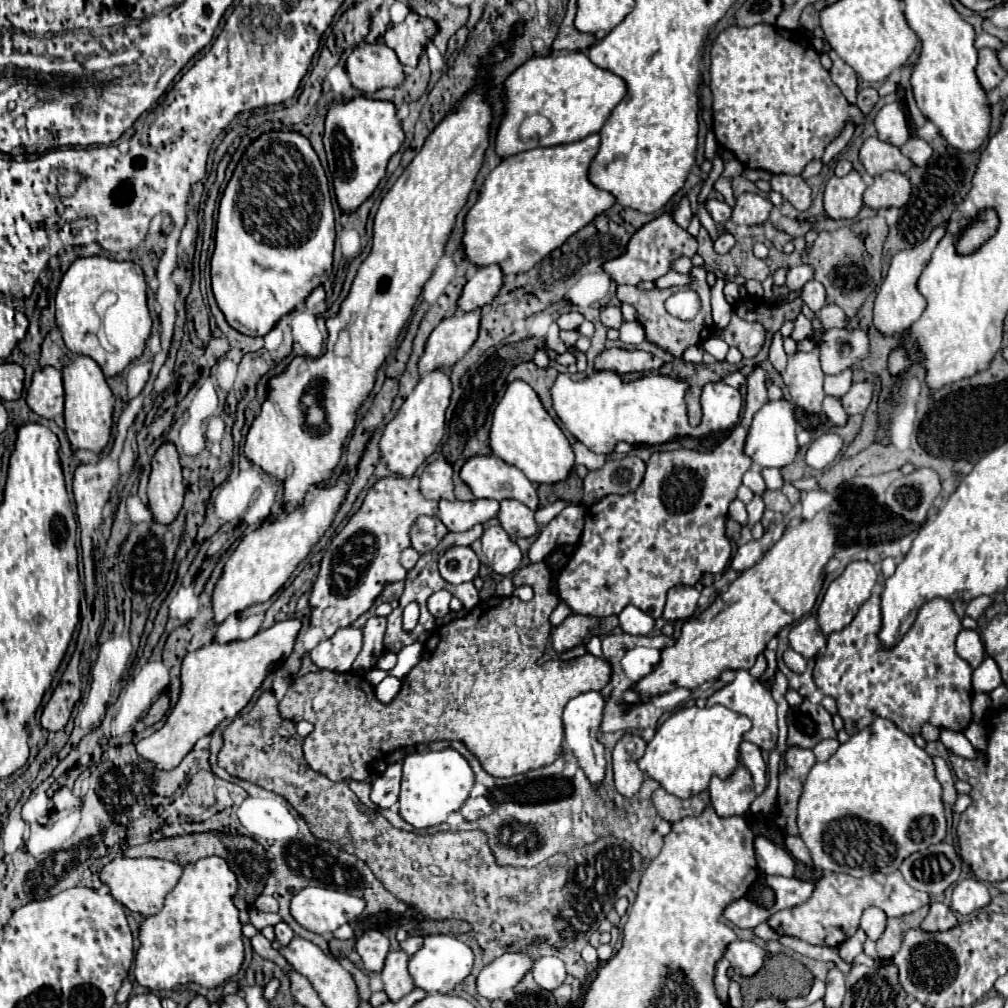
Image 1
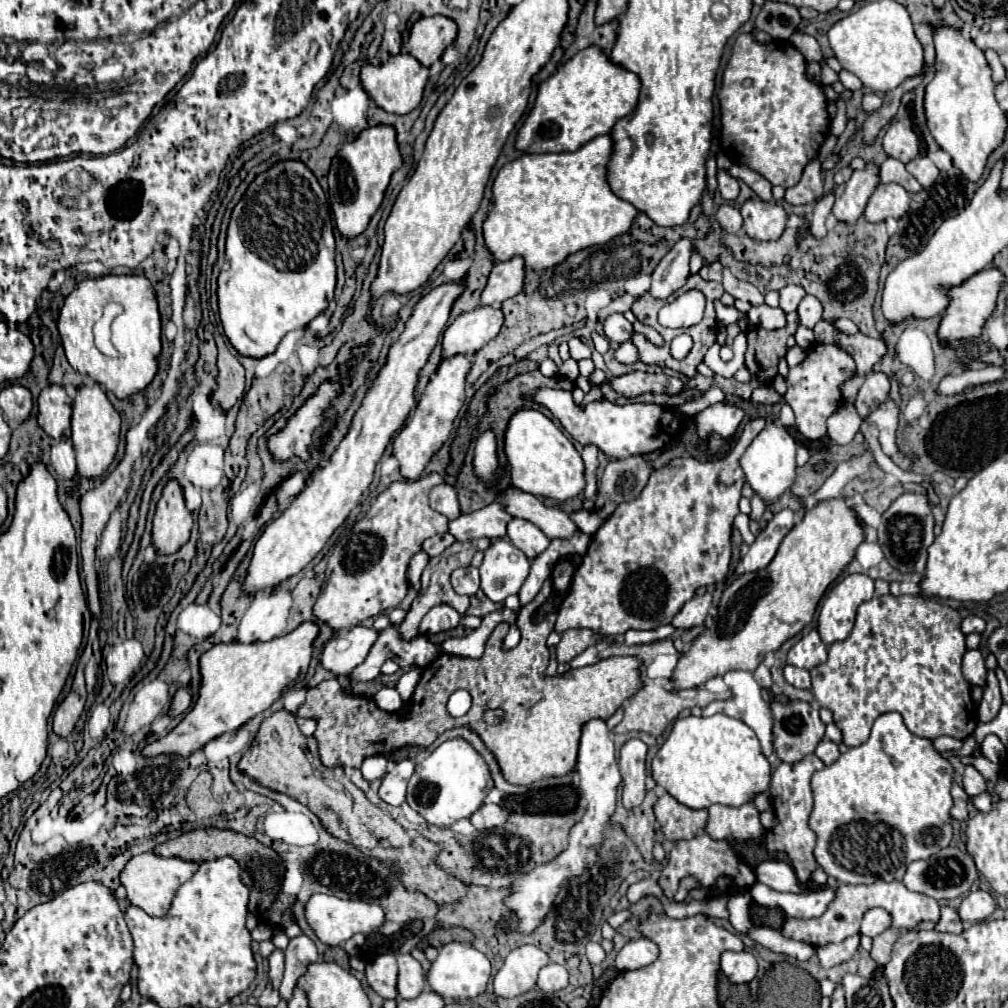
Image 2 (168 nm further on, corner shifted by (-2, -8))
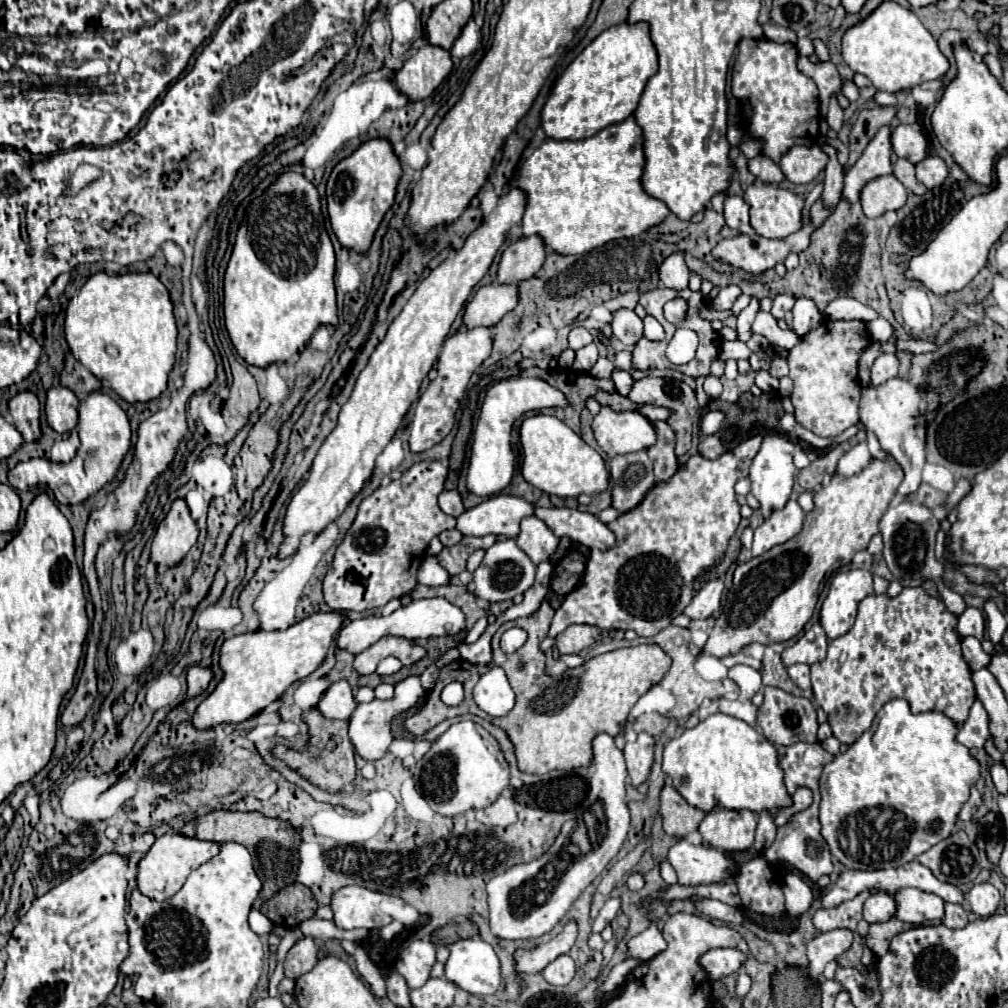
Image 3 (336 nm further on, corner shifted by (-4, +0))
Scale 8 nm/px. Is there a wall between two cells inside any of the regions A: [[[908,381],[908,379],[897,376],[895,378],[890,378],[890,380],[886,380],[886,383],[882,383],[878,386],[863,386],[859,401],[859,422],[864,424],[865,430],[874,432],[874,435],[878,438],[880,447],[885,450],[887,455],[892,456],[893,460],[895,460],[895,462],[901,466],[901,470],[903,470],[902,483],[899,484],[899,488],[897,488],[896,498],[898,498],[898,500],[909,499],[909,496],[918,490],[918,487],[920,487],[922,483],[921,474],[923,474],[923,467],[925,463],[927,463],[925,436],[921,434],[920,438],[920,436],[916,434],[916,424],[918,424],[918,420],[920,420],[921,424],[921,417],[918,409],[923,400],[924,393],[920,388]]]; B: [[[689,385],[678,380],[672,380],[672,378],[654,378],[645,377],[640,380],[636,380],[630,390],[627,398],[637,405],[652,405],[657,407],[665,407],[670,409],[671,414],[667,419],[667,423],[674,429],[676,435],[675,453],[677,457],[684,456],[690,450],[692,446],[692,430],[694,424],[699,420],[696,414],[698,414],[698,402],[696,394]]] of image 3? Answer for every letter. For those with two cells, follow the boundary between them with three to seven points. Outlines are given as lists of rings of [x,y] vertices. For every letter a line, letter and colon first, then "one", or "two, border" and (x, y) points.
A: one
B: one

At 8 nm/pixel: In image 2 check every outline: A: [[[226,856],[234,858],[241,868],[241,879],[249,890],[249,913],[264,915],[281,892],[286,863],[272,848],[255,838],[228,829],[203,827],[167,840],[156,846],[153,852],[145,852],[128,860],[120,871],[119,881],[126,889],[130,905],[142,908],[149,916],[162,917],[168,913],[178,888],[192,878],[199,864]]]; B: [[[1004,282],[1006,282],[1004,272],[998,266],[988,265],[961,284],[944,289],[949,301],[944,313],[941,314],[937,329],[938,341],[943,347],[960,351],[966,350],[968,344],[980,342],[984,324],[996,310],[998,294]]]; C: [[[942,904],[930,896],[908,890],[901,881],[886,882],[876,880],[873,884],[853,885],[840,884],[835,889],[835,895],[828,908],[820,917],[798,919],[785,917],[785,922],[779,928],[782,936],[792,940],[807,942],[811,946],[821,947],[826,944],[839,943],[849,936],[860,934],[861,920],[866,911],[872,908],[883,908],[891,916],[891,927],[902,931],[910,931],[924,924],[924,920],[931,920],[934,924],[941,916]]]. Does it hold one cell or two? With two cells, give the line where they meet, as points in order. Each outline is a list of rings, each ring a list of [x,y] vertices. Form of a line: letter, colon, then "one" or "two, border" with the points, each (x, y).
A: two, border (153, 852), (164, 857), (179, 857), (195, 861), (198, 864)
B: one
C: one

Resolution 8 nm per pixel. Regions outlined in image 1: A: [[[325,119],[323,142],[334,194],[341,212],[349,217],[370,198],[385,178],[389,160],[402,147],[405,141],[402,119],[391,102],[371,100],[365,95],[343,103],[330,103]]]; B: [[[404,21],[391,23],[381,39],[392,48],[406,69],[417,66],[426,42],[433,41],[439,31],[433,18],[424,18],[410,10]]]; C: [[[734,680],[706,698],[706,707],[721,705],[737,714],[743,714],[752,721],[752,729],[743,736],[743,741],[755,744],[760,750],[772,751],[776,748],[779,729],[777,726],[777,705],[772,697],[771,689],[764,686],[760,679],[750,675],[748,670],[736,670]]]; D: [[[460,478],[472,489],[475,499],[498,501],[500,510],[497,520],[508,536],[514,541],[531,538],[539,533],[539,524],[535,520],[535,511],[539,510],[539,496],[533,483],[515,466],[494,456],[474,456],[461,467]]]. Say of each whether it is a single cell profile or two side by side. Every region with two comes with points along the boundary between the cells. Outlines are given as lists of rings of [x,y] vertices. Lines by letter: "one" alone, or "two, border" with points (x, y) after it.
A: one
B: one
C: one
D: two, border (499, 503), (503, 499), (517, 499), (534, 511)

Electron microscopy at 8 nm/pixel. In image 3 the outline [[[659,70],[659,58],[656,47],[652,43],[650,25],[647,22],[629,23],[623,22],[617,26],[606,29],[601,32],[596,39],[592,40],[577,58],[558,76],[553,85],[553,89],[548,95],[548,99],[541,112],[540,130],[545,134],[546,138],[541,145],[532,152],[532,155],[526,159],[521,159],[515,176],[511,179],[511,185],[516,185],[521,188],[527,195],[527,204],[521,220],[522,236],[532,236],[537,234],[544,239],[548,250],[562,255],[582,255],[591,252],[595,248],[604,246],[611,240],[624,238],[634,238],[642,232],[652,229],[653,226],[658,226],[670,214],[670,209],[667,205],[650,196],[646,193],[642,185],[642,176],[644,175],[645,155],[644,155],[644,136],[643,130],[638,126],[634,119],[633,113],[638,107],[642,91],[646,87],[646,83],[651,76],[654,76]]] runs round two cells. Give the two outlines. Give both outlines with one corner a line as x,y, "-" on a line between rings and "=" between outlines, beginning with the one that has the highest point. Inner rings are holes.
627,21
606,29
592,40
565,70
560,72
562,74
560,80
557,76
547,102
542,108
540,125
542,134
555,140
582,140
594,136
611,124
623,122
636,111
646,83
658,70
659,58
647,22
=
633,115
582,140
555,140
546,137
532,155
521,159
510,183
521,188
527,195
520,225
522,236
541,236
548,250
557,254
582,255
611,240
634,238
653,226
658,226
669,216
670,209
662,200
646,193
642,185
644,166
643,130

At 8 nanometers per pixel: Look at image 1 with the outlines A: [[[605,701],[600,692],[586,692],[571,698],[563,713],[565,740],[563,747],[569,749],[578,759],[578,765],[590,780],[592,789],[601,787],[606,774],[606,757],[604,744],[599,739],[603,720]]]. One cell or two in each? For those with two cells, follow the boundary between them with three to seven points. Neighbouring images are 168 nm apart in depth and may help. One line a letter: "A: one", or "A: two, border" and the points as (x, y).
A: one

